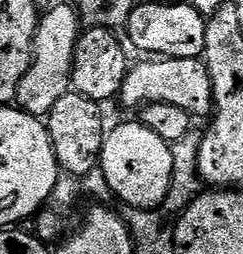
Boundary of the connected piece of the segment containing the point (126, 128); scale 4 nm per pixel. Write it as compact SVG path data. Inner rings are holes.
M139 121L121 123L105 136L99 166L106 175L112 194L126 203L126 208L152 210L160 208L171 187L172 149L163 137L151 133Z

